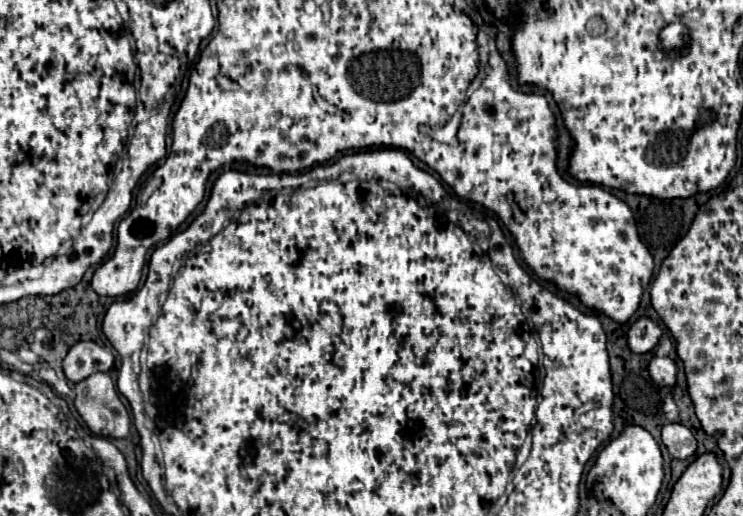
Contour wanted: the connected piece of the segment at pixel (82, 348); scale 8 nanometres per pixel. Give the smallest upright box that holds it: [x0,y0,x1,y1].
[64,341,114,383]

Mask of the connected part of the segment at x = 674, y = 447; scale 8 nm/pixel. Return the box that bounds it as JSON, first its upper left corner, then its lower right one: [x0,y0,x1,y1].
[662,423,696,459]

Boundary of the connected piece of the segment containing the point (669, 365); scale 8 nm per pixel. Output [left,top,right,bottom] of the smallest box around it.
[648,357,676,387]

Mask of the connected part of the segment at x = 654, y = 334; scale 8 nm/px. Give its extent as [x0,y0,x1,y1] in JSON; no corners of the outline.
[628,317,660,353]

